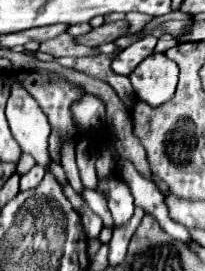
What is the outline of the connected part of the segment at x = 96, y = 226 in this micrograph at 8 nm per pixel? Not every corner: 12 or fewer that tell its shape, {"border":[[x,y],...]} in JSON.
{"border":[[86,205],[78,209],[84,233],[92,239],[102,231],[102,219]]}

